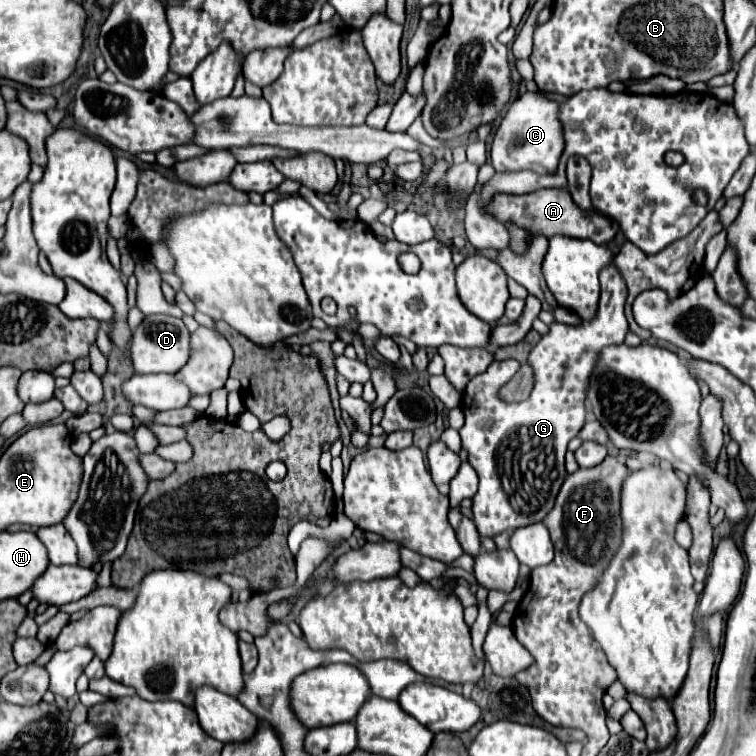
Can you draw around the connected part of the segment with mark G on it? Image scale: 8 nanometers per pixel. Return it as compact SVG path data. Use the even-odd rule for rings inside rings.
M615 265L599 273L601 299L593 321L581 325L553 323L549 333L531 349L527 363L535 369L535 389L527 401L507 403L499 399L499 389L511 381L521 363L515 359L493 361L489 369L465 387L461 407L465 425L459 431L467 459L479 475L479 491L473 497L473 521L479 535L515 531L519 527L543 521L555 503L561 483L567 477L565 451L567 443L577 437L585 425L585 399L589 379L599 363L599 353L607 345L621 345L627 335L623 305L627 299L625 283Z

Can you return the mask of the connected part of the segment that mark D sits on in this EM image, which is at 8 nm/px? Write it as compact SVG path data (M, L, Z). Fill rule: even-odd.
M147 315L133 331L129 357L133 373L177 373L189 357L189 331L185 323L169 315Z

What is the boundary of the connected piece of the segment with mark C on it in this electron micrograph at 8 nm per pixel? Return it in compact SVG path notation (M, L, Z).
M525 93L517 101L513 101L503 117L493 145L491 145L491 165L495 171L523 171L529 169L539 175L555 173L557 161L563 151L563 135L561 123L557 121L559 103L549 101L543 93Z

